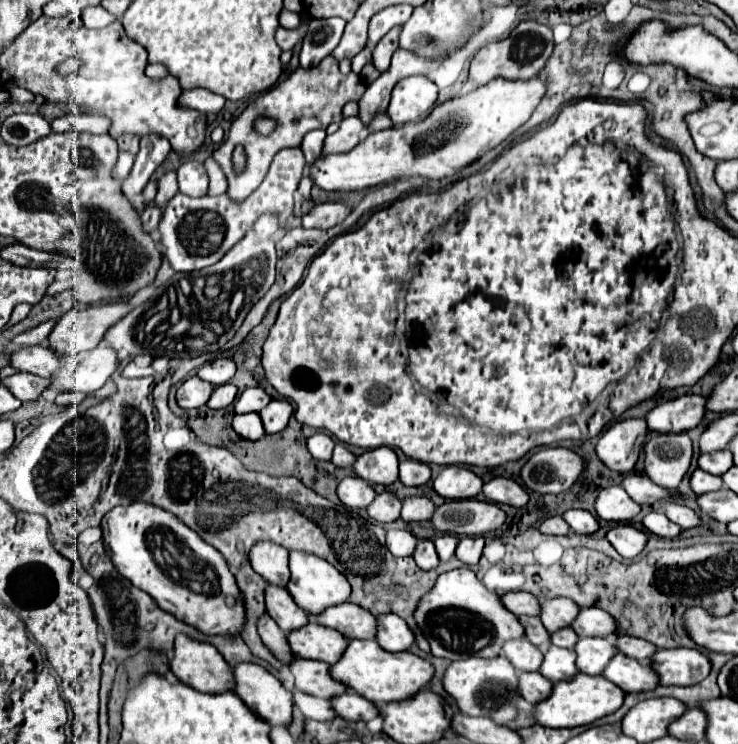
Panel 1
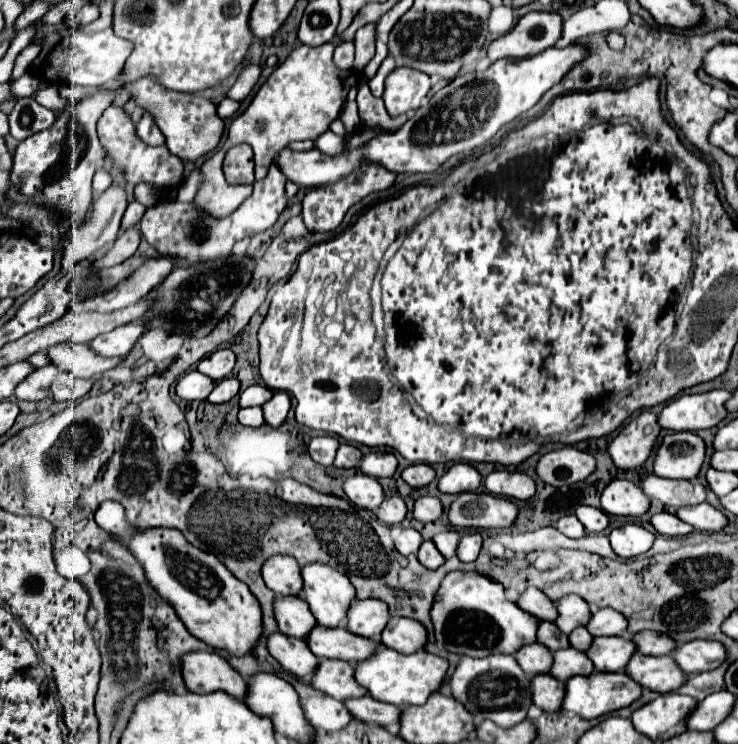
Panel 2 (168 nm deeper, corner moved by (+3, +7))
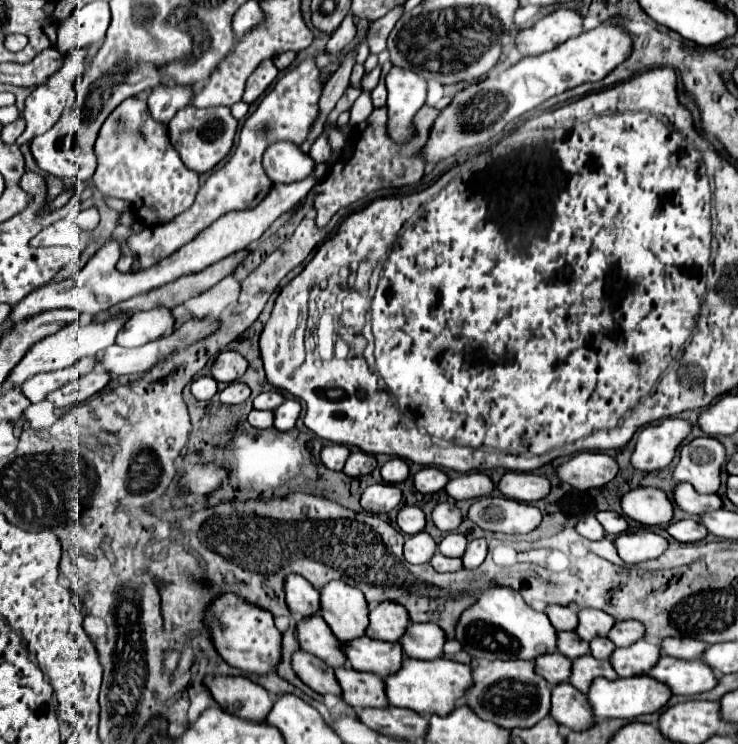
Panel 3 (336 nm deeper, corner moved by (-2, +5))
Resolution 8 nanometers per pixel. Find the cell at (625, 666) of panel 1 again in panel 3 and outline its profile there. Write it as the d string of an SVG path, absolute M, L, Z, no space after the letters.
M663 656L657 666L649 672L649 676L665 682L673 694L701 694L709 692L717 686L719 678L715 672L701 660L681 660L673 656Z

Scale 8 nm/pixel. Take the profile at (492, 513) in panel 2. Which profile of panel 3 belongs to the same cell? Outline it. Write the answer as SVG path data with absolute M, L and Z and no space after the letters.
M479 498L469 508L469 520L479 528L503 534L527 534L541 524L541 510L507 498Z

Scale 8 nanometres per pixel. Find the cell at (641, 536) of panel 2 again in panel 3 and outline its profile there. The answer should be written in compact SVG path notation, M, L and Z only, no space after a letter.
M641 530L641 532L623 532L617 536L617 552L621 556L621 560L625 560L625 564L639 564L645 560L653 560L659 558L669 542L649 530Z

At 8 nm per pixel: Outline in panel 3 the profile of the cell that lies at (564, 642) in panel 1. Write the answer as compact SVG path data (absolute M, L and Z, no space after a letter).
M593 638L593 642L591 642L591 656L601 658L601 660L609 660L615 648L617 646L609 638Z

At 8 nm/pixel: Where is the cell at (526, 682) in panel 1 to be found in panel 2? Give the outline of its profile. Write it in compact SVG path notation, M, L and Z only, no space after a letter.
M536 674L532 682L532 702L544 712L560 710L560 696L564 696L564 682L556 680L550 674Z

